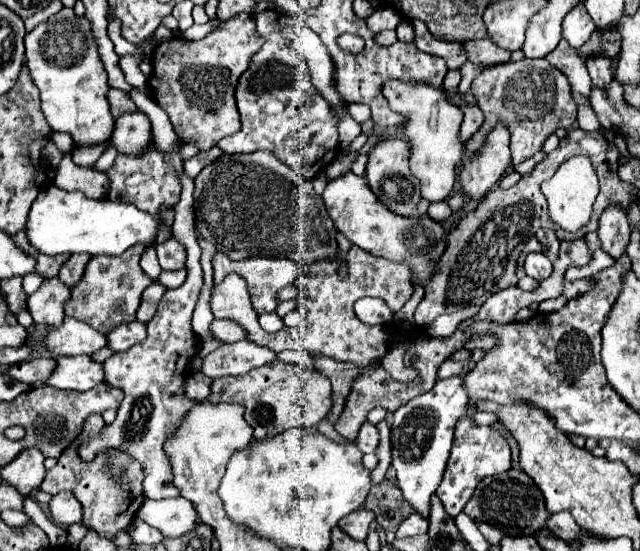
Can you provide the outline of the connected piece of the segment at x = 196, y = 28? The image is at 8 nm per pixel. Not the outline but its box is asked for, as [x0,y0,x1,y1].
[184,18,220,40]

